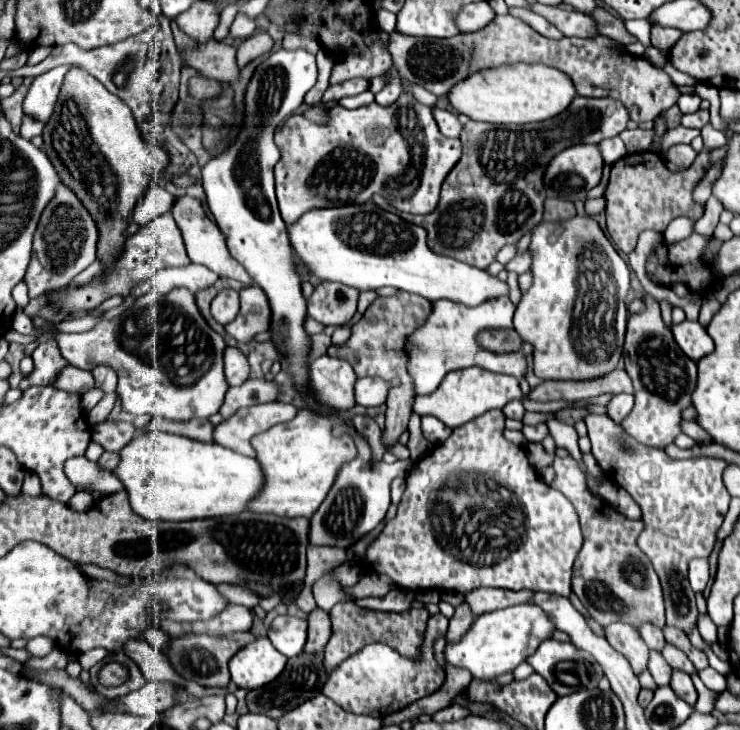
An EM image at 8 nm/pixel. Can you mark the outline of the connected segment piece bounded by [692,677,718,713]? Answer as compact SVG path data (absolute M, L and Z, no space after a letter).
M694 677L692 681L694 681L696 691L698 691L698 703L696 703L696 707L694 707L694 709L696 709L696 711L700 711L700 713L712 713L712 711L714 711L714 701L716 701L718 693L716 693L716 691L706 689L706 687L700 683L700 679L698 679L698 677Z

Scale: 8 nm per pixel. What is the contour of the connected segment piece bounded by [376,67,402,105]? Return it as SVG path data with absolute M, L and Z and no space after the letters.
M392 67L388 73L390 73L390 85L386 89L382 89L380 93L376 93L376 103L378 105L392 105L400 97L400 93L402 93L400 75L396 73L396 69Z

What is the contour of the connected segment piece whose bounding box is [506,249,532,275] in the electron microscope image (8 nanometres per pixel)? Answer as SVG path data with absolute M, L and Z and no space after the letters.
M526 249L522 255L514 257L514 259L506 265L506 271L516 271L516 273L520 275L520 273L528 271L528 269L530 269L530 265L532 265L532 253Z

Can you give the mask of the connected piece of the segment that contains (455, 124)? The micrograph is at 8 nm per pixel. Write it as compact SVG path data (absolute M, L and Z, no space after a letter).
M434 109L432 113L434 113L434 119L436 119L440 131L442 131L446 137L458 137L458 135L460 135L462 125L460 125L460 121L456 119L454 113L444 111L444 109Z

